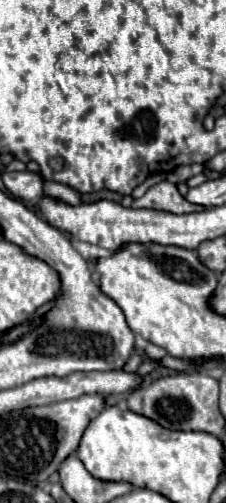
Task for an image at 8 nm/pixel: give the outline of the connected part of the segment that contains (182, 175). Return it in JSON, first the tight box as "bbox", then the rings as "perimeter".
{"bbox":[167,164,204,184],"perimeter":[[[201,164],[183,165],[167,173],[167,180],[173,184],[186,182],[189,178],[202,173],[204,166]]]}

